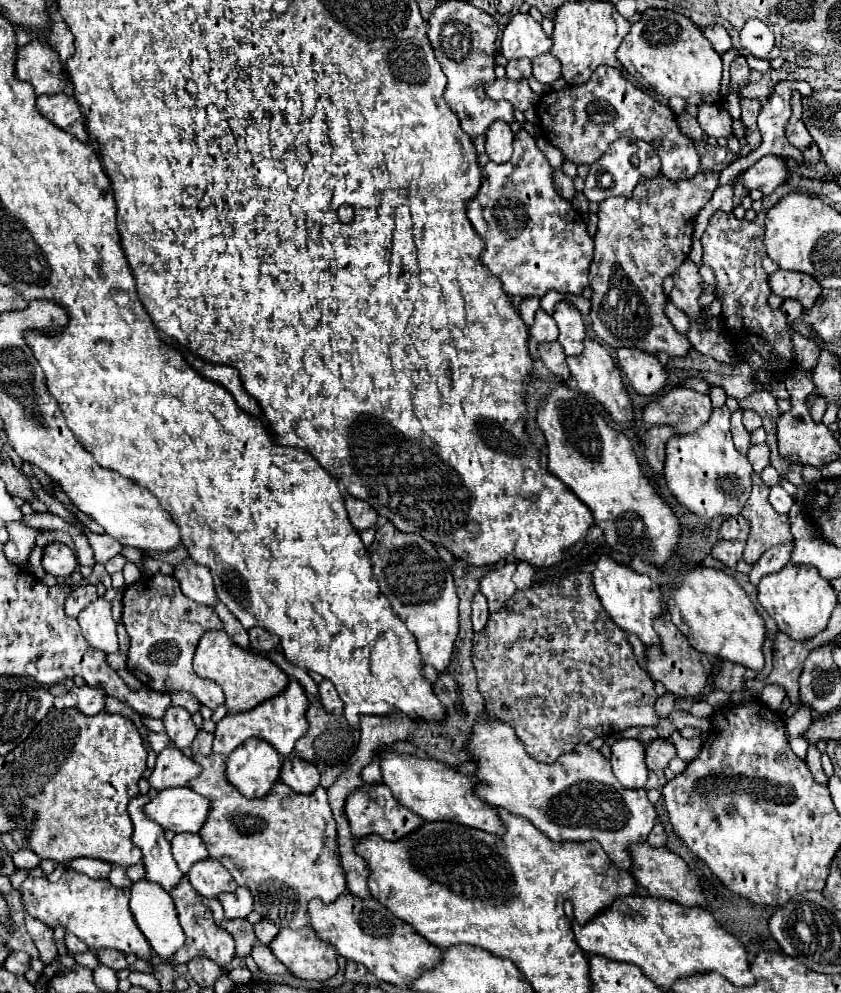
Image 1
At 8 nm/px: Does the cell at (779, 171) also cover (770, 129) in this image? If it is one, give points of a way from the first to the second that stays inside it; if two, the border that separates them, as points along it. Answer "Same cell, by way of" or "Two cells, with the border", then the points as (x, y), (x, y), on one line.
Two cells, with the border (737, 180), (741, 172), (750, 168), (763, 156), (774, 154), (786, 159)

